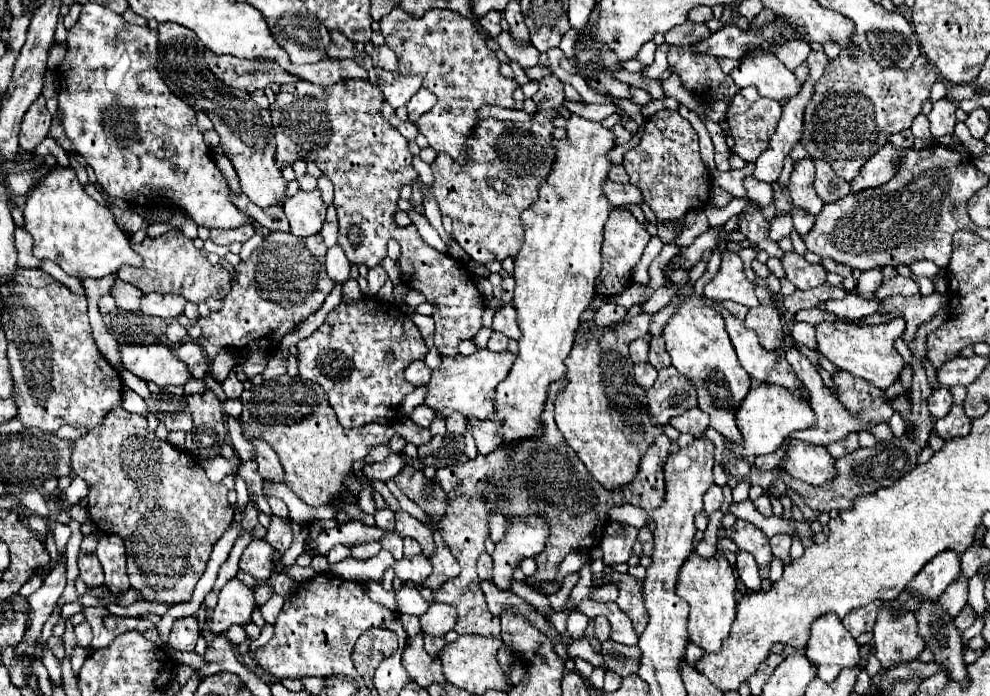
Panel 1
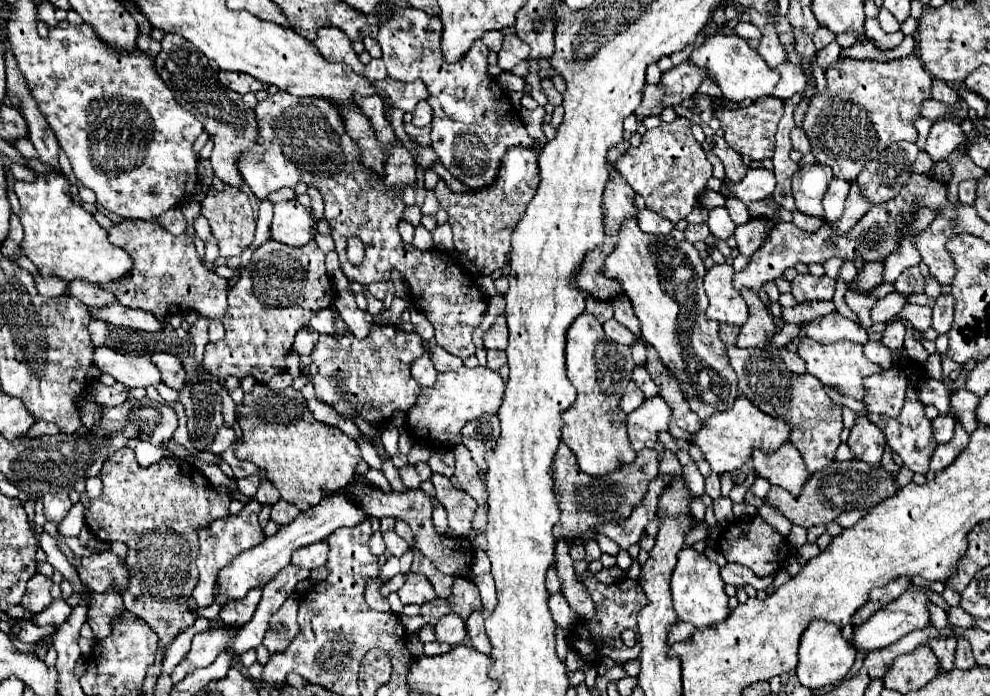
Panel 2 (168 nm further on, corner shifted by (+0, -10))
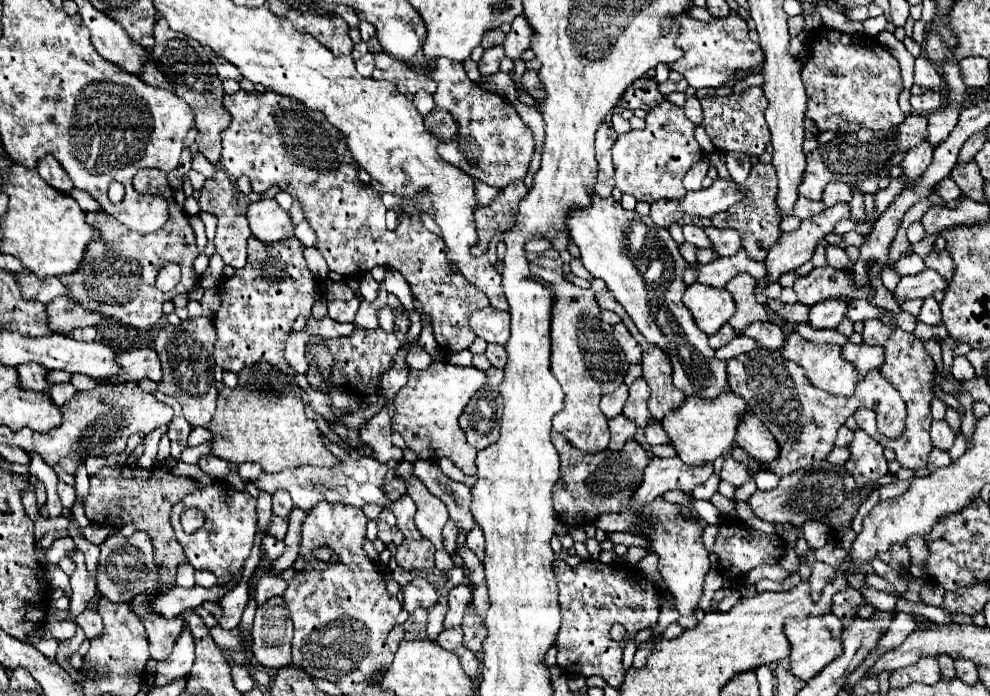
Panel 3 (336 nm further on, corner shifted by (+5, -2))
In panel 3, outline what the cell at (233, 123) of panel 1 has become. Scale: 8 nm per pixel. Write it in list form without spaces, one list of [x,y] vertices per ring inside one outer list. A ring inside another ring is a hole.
[[[160,18],[154,26],[154,58],[156,58],[156,66],[160,66],[160,72],[170,80],[174,92],[184,98],[188,102],[188,106],[194,110],[196,114],[196,128],[198,128],[198,138],[196,144],[200,148],[200,152],[212,162],[218,164],[220,162],[220,132],[224,130],[224,126],[228,126],[232,122],[230,112],[226,110],[226,106],[222,104],[224,98],[224,88],[222,82],[216,74],[216,66],[210,62],[206,50],[192,38],[174,32],[168,28],[168,24]]]

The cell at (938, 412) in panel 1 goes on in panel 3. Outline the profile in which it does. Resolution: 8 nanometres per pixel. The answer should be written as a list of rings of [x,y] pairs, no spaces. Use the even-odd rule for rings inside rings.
[[[934,420],[930,428],[930,436],[932,436],[932,444],[940,450],[950,450],[954,442],[954,432],[946,420]]]

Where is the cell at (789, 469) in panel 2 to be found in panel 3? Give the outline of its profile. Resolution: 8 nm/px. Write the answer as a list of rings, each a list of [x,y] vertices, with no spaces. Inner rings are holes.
[[[748,414],[748,418],[740,420],[736,432],[736,444],[764,464],[772,464],[780,454],[780,446],[776,438],[754,414]]]

